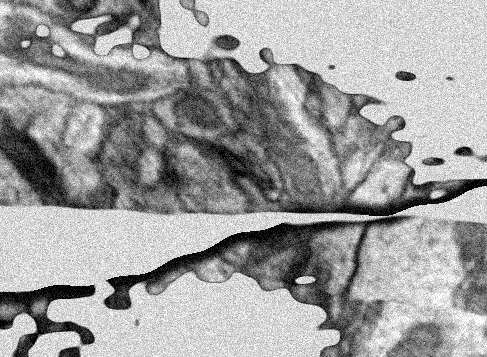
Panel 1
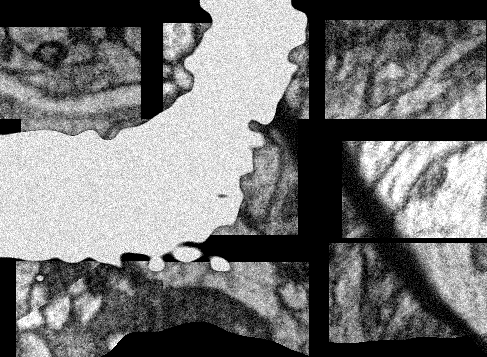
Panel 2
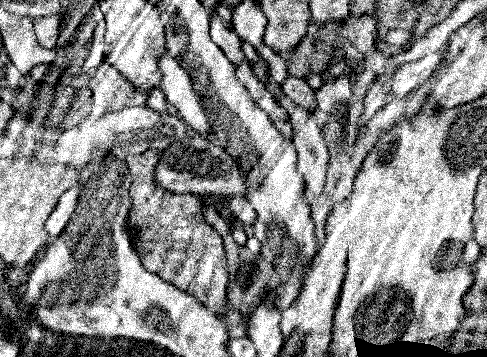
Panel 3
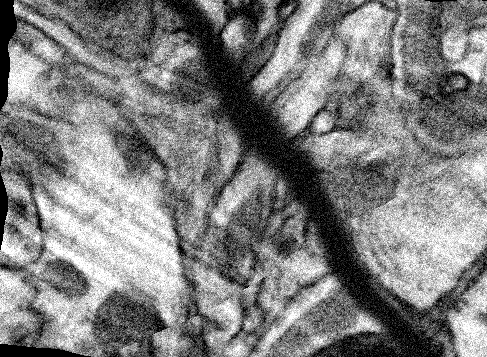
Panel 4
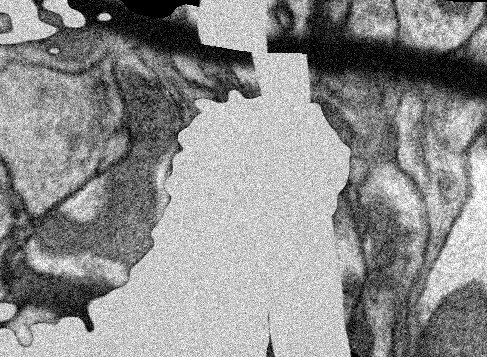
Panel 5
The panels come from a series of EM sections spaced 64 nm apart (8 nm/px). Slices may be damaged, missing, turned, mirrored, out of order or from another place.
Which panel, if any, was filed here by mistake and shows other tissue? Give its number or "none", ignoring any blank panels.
none

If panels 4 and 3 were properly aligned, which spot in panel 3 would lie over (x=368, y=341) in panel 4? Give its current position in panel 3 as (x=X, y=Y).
(x=119, y=343)

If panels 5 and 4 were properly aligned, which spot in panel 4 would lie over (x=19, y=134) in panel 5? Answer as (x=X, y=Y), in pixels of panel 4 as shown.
(x=447, y=248)

